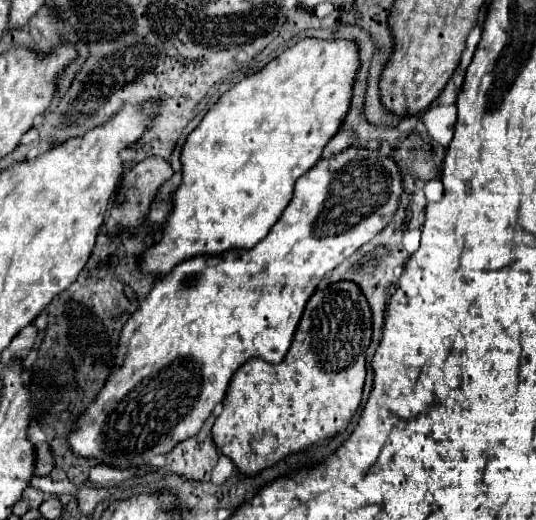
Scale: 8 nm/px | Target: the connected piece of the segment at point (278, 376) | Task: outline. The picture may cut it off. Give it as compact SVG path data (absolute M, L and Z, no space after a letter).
M340 281L316 291L296 327L294 341L284 361L270 365L262 359L250 359L242 365L226 391L224 409L212 427L212 437L222 455L232 459L244 475L258 475L266 467L274 467L280 459L306 451L314 445L326 445L334 435L344 431L356 415L362 399L366 379L364 357L372 337L372 313L362 291L350 283Z

